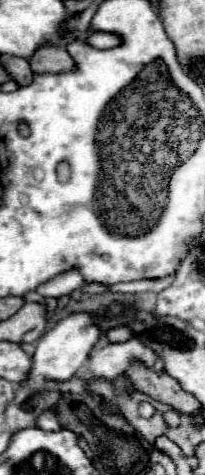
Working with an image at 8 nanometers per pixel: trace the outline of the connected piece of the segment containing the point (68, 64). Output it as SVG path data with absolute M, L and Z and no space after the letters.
M39 46L39 50L35 50L35 54L27 60L33 72L65 72L65 70L73 70L75 64L71 60L71 56L67 54L65 48L61 46Z

